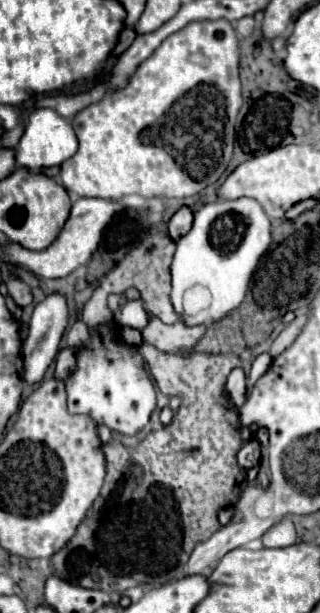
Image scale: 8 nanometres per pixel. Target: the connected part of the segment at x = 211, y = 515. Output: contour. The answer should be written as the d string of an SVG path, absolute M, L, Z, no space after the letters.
M143 342L139 350L145 356L157 388L163 394L179 396L181 406L169 426L151 432L135 448L125 448L115 440L103 446L107 476L101 494L87 510L71 542L51 558L57 576L83 588L101 588L109 594L123 594L125 590L139 584L161 586L181 578L189 560L189 552L193 552L199 542L205 542L209 536L213 536L213 532L217 532L217 528L221 528L217 512L237 502L237 488L245 478L237 464L237 452L243 446L243 440L239 430L229 420L231 412L225 394L225 380L229 372L235 366L241 366L239 356L201 352L173 356L159 352L147 342Z

